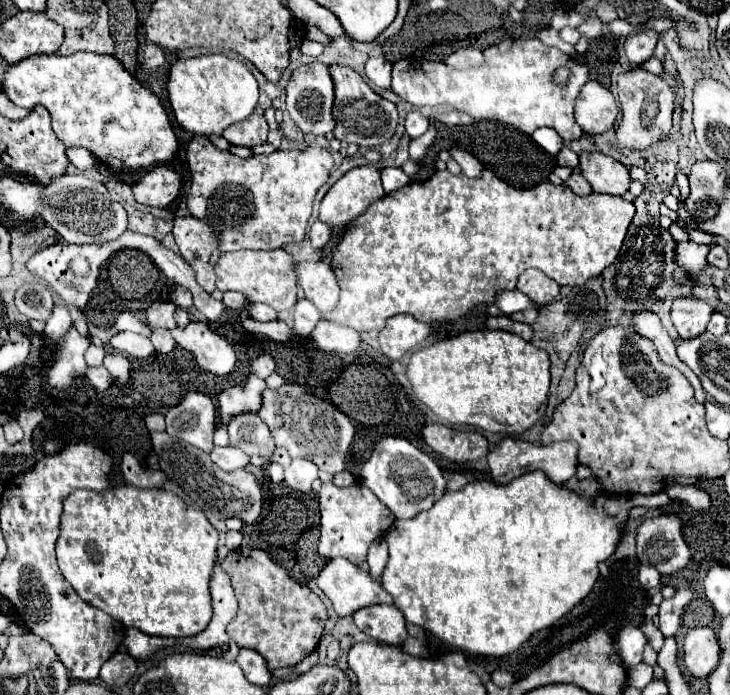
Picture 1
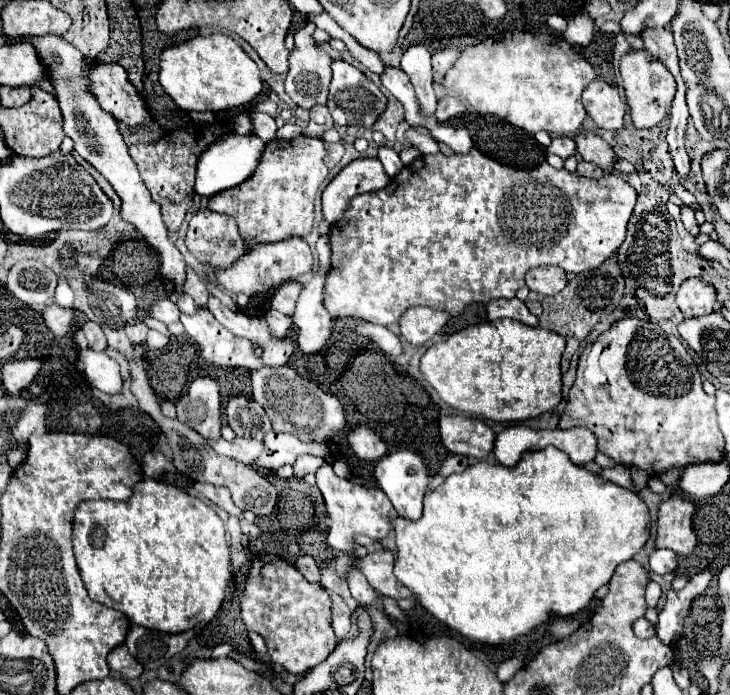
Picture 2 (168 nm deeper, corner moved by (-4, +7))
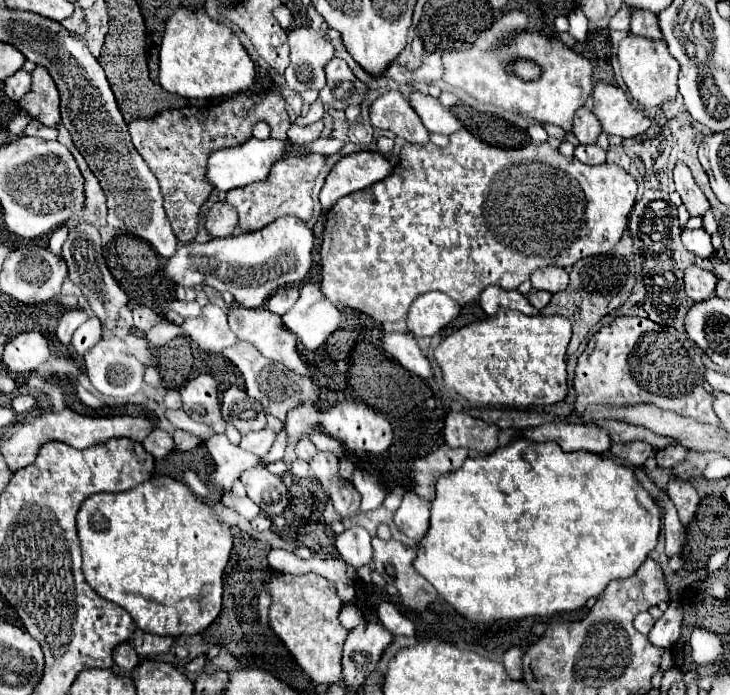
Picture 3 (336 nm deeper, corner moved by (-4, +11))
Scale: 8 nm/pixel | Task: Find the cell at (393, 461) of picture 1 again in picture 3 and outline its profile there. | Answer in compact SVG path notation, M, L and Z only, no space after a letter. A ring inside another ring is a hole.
M405 492L403 502L399 510L395 512L395 524L397 528L407 534L411 540L419 540L425 534L427 522L429 522L429 500L423 500L415 492Z

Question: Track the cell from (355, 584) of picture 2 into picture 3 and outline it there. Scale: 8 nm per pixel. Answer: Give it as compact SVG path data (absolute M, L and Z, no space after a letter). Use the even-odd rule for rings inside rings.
M353 526L347 528L341 536L337 536L335 542L341 558L353 568L359 570L363 566L369 566L373 560L373 548L371 548L371 536L365 528Z

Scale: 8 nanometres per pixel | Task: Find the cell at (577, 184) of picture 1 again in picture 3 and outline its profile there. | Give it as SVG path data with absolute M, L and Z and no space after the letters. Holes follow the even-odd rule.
M589 144L589 146L577 146L575 148L575 158L581 160L583 164L605 164L605 150L601 150L597 144Z

